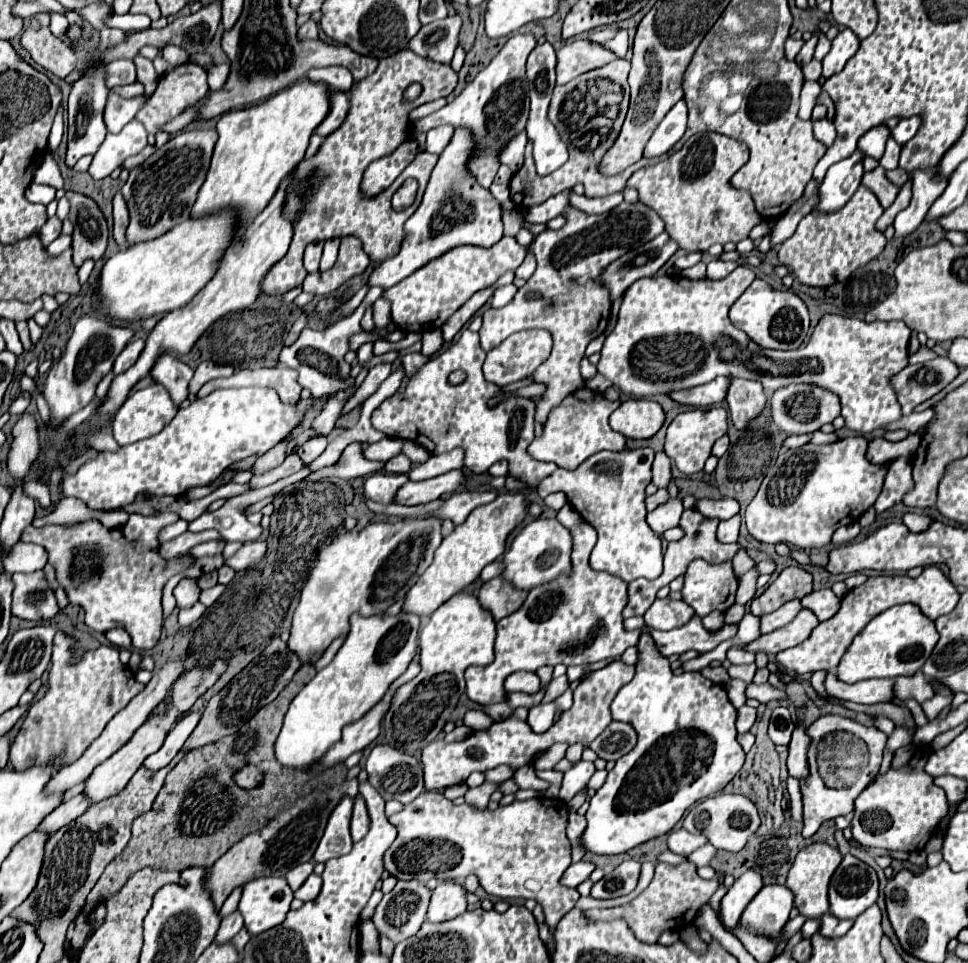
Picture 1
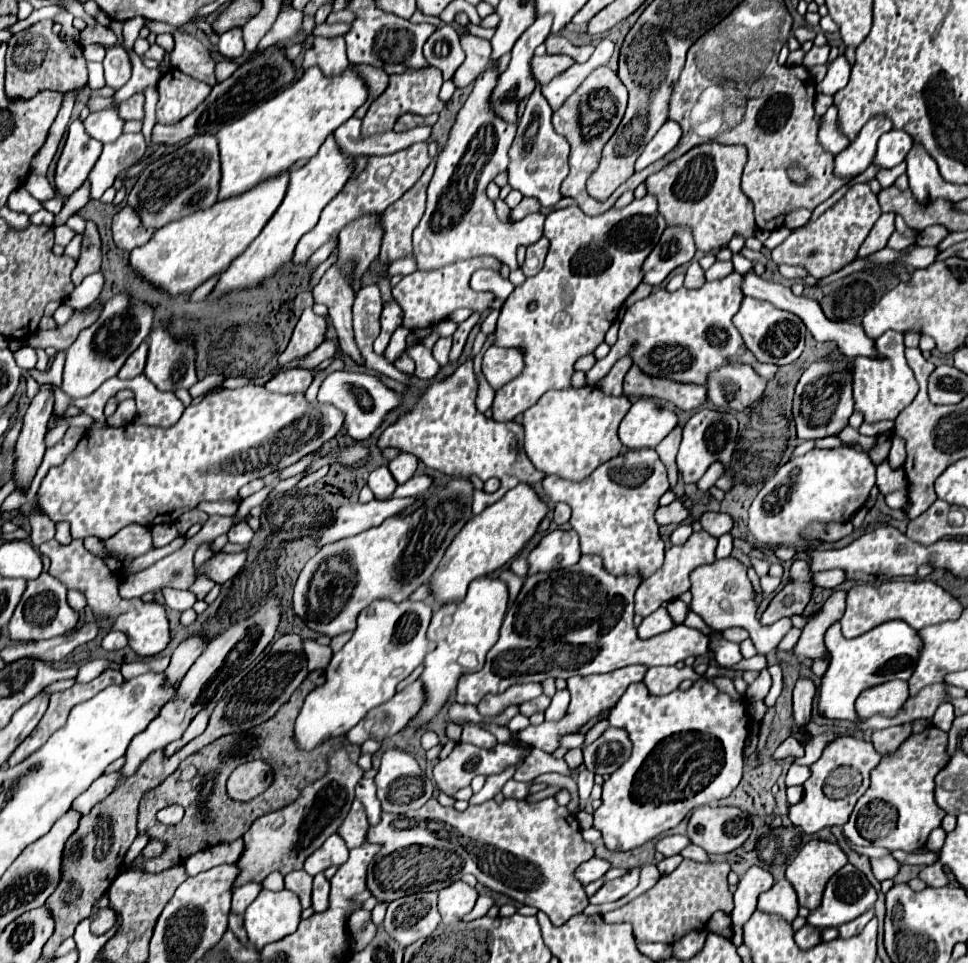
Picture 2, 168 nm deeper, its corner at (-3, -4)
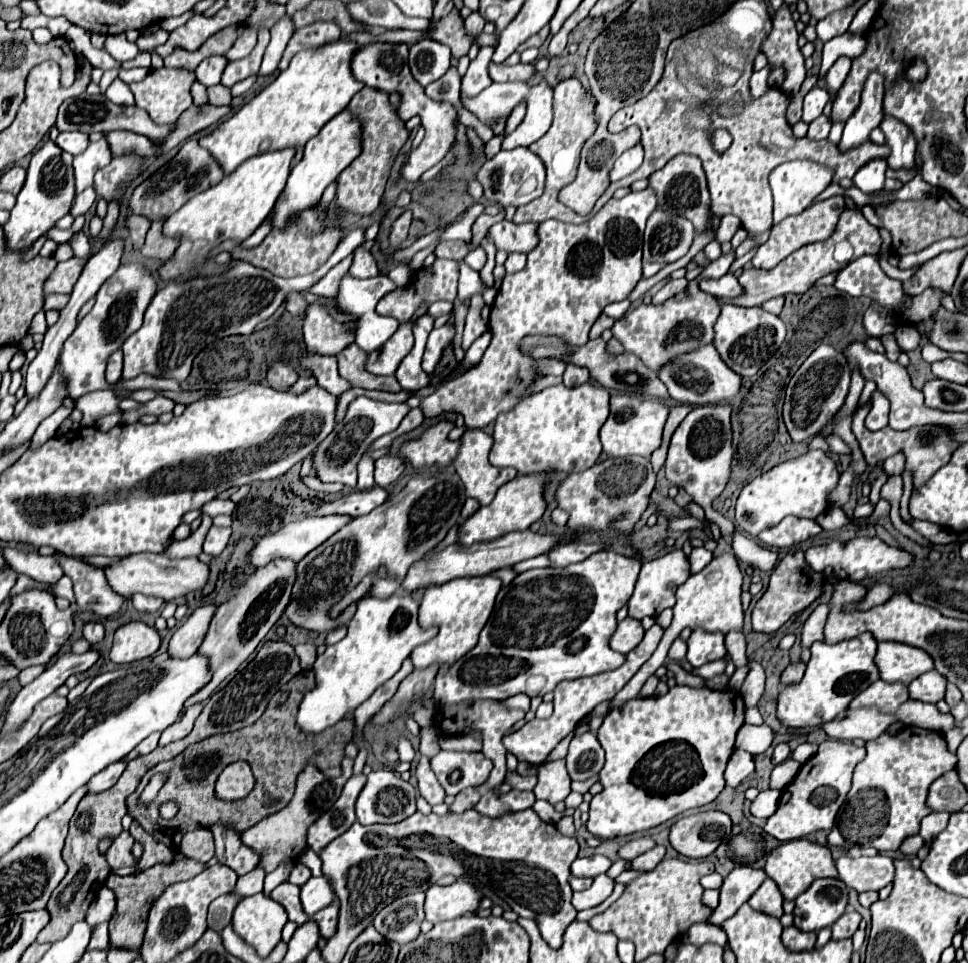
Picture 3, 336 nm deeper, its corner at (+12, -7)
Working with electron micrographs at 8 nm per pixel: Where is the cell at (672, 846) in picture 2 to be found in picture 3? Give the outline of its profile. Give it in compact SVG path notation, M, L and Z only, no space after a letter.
M636 838L636 840L630 840L628 844L624 844L620 848L620 858L626 858L626 860L634 860L636 856L652 850L656 846L656 842L652 838Z

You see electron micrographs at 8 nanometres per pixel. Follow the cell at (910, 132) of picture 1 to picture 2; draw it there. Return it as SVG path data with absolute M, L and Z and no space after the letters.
M889 131L879 139L879 147L877 147L877 155L873 157L873 165L879 169L891 169L895 165L899 165L907 151L911 149L911 135L907 135L905 131Z

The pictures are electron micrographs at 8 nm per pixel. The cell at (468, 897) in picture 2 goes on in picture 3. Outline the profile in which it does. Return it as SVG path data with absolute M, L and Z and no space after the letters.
M456 880L450 886L430 886L426 890L426 920L432 924L454 920L466 912L474 912L482 894L466 880Z

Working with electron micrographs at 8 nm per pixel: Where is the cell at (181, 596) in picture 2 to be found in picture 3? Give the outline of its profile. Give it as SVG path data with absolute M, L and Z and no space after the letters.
M134 594L132 604L140 612L158 612L164 606L164 600L162 598L150 598L150 596L144 596L144 594Z

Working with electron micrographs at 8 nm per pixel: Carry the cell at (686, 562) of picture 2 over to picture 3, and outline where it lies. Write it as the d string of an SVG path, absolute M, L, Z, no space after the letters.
M672 550L666 556L654 558L646 564L642 564L642 570L636 580L634 594L628 600L628 616L642 620L644 616L658 616L664 608L674 606L676 598L676 588L690 576L690 566L688 566L688 556L682 550Z

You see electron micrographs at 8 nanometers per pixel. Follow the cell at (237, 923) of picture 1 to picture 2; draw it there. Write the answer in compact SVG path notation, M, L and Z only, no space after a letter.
M247 883L243 887L233 889L233 907L231 907L231 911L245 913L245 909L251 905L251 901L259 895L261 889L263 889L261 883Z

